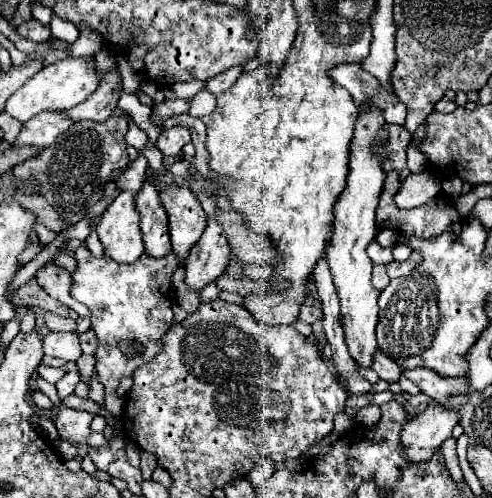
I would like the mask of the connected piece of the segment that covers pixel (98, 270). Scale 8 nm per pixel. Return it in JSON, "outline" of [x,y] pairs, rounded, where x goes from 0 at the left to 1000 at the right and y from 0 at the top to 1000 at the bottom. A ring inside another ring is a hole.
{"outline":[[[163,494],[154,518],[159,538],[146,550],[146,598],[175,610],[187,627],[187,663],[199,675],[199,703],[191,711],[195,747],[215,779],[220,827],[244,839],[252,803],[232,791],[244,755],[268,755],[276,739],[301,731],[329,703],[329,679],[354,651],[350,602],[333,594],[313,558],[350,558],[354,538],[362,534],[358,514],[305,518],[289,510],[272,530],[244,530],[220,514],[191,518],[179,498]]]}

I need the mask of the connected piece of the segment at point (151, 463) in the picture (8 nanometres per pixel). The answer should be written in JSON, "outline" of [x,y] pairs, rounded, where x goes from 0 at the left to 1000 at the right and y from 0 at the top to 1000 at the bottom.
{"outline":[[[280,900],[285,912],[285,944],[293,964],[305,964],[311,946],[319,938],[319,924],[311,912],[295,908]]]}

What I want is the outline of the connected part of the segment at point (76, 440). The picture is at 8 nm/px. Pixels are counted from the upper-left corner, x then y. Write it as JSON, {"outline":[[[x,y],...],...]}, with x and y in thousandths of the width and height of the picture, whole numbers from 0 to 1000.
{"outline":[[[122,815],[122,831],[114,835],[110,851],[118,859],[118,876],[122,884],[134,884],[142,888],[146,896],[154,896],[159,904],[163,900],[175,900],[175,912],[179,916],[179,892],[175,892],[175,880],[187,871],[187,859],[183,859],[183,847],[187,847],[187,831],[179,827],[159,827],[159,823],[146,823],[146,819],[130,819]]]}

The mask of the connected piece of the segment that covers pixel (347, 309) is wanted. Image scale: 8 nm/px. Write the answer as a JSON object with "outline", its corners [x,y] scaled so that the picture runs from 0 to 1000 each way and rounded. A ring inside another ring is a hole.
{"outline":[[[756,221],[748,229],[732,225],[720,277],[711,289],[711,349],[703,378],[687,394],[683,418],[679,418],[679,466],[671,494],[663,502],[667,534],[679,554],[683,586],[691,598],[691,618],[699,635],[699,671],[703,671],[703,691],[711,703],[711,715],[740,735],[752,735],[756,711],[768,699],[764,691],[764,647],[768,647],[768,594],[764,578],[756,574],[756,522],[744,510],[748,490],[760,482],[768,454],[764,454],[764,410],[780,373],[780,345],[772,337],[772,313],[760,309],[756,289],[785,281],[780,265],[780,237],[772,233],[768,221]]]}

